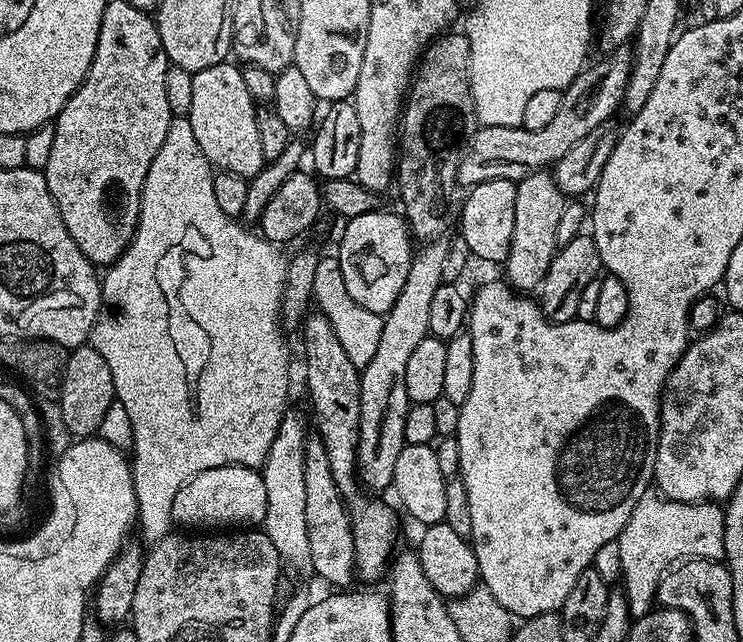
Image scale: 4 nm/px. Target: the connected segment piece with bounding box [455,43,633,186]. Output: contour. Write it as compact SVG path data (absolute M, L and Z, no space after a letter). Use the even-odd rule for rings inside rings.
M632 44L618 46L600 62L581 70L563 90L562 103L549 125L540 130L526 130L516 126L480 126L467 141L468 153L463 153L460 169L456 171L457 185L471 186L487 180L518 182L530 174L554 165L574 144L592 132L596 126L609 121L616 108L623 105L626 84L633 64Z

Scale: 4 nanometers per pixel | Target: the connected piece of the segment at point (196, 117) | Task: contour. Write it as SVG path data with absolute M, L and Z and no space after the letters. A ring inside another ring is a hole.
M225 62L192 73L192 81L194 102L190 102L187 117L194 129L194 138L198 138L198 146L202 146L202 154L206 154L213 169L245 178L259 174L266 161L262 154L262 141L258 139L258 104L246 90L241 69L235 63Z

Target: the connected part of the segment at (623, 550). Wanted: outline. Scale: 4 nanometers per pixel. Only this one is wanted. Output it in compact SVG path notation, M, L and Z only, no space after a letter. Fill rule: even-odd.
M647 491L631 512L616 541L622 585L633 619L644 617L656 600L657 588L664 574L685 560L719 560L725 552L723 509L714 502L676 503Z

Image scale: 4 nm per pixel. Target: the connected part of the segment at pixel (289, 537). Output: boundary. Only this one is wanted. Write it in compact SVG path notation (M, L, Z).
M285 411L270 450L260 467L266 489L266 514L262 530L278 550L281 563L285 567L290 566L293 573L311 575L313 562L306 533L305 442L308 430L303 418L292 411Z

